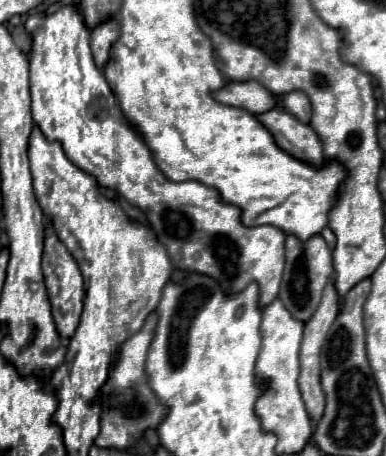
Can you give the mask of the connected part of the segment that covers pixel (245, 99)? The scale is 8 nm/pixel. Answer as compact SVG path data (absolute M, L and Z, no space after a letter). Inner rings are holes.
M245 81L245 83L229 83L227 87L219 89L213 95L217 101L233 107L241 107L253 115L263 113L275 105L273 95L259 85L257 81Z

